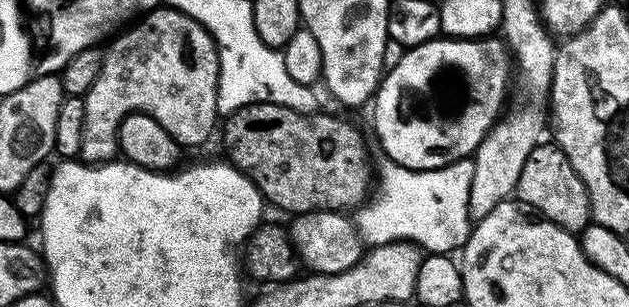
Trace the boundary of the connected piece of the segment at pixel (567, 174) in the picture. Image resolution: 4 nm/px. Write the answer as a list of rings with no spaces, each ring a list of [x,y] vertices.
[[[539,143],[534,147],[531,155],[527,155],[527,163],[523,163],[523,171],[517,173],[516,200],[526,210],[534,209],[529,211],[538,218],[550,221],[552,225],[570,231],[580,231],[591,217],[587,187],[583,179],[579,179],[575,167],[571,167],[567,155],[563,155],[561,148],[555,143],[545,144]]]

